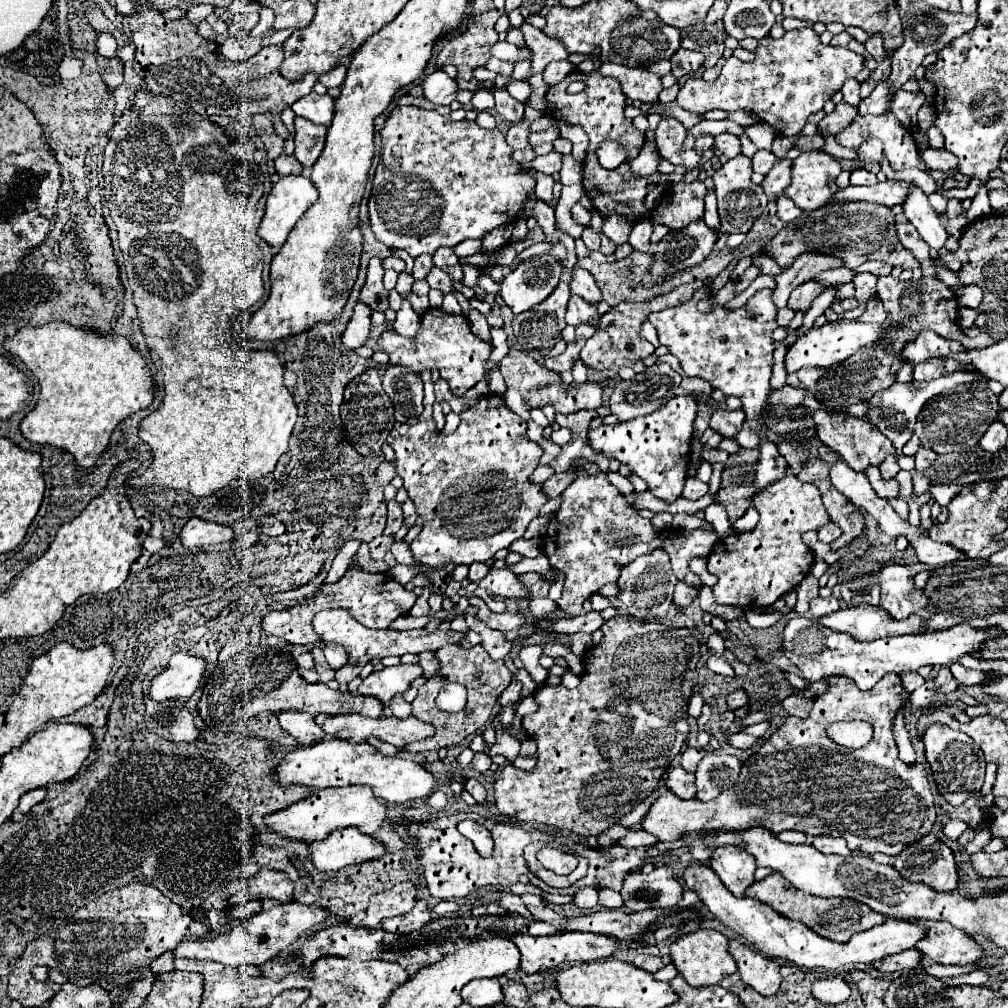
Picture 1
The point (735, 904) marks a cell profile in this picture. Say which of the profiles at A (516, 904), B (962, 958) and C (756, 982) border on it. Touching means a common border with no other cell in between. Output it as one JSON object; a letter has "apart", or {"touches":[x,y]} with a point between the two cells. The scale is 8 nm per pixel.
{"A":"apart","B":{"touches":[917,925]},"C":{"touches":[759,950]}}

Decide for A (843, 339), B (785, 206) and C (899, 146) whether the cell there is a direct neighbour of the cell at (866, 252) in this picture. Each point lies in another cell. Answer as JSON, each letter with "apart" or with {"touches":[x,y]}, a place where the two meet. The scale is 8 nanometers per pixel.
{"A":"apart","B":{"touches":[795,218]},"C":"apart"}

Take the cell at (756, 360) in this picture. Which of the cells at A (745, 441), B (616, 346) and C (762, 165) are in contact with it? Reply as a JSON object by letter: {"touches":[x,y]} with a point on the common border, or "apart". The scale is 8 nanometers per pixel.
{"A":{"touches":[751,431]},"B":{"touches":[677,304]},"C":"apart"}

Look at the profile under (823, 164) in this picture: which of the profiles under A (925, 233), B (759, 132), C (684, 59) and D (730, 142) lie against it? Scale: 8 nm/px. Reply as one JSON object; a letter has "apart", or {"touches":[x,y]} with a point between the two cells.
{"A":"apart","B":"apart","C":"apart","D":"apart"}

